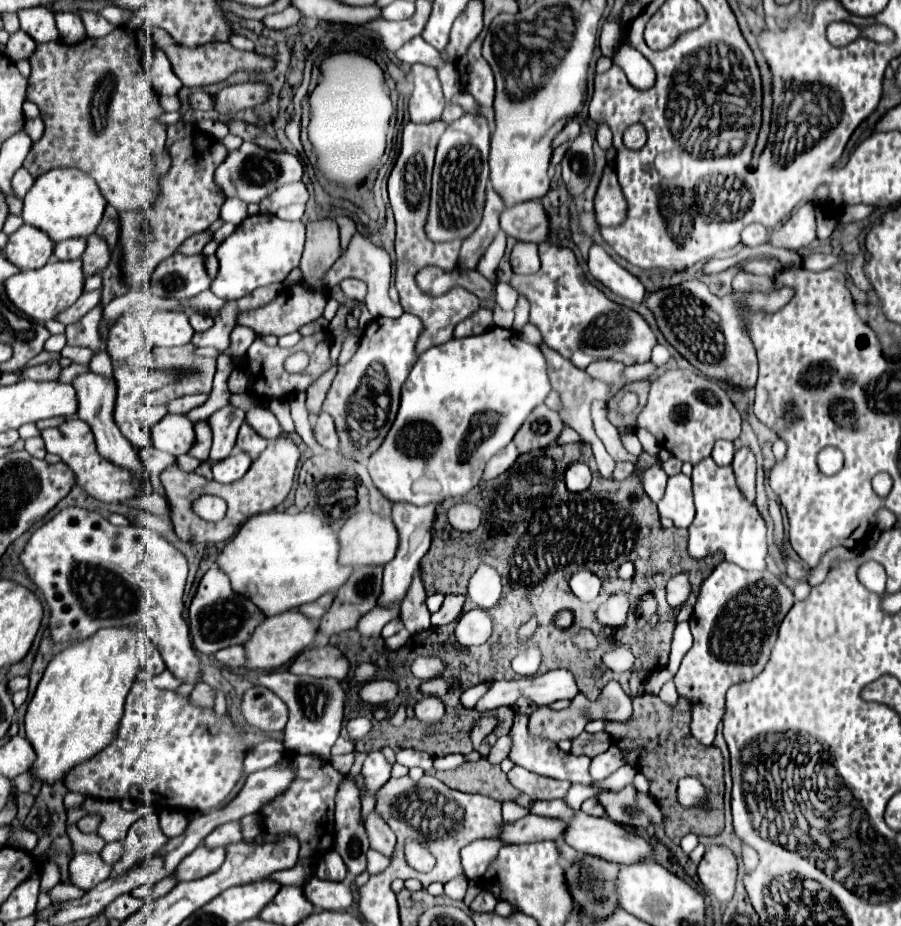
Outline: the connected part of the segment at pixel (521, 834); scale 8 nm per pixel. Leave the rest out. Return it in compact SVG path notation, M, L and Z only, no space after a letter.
M528 814L514 824L504 824L504 834L500 836L508 844L540 842L540 840L562 840L566 832L566 822L558 818L546 818Z

